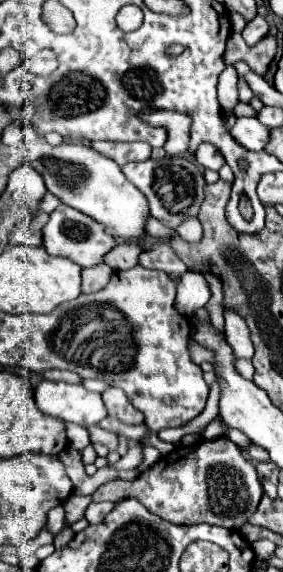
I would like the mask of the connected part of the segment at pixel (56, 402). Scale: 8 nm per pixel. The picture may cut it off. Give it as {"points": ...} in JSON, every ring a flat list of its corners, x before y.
{"points":[[43,380,35,388,35,400,43,414,79,426,95,426,107,416,101,394,89,392,85,386]]}

